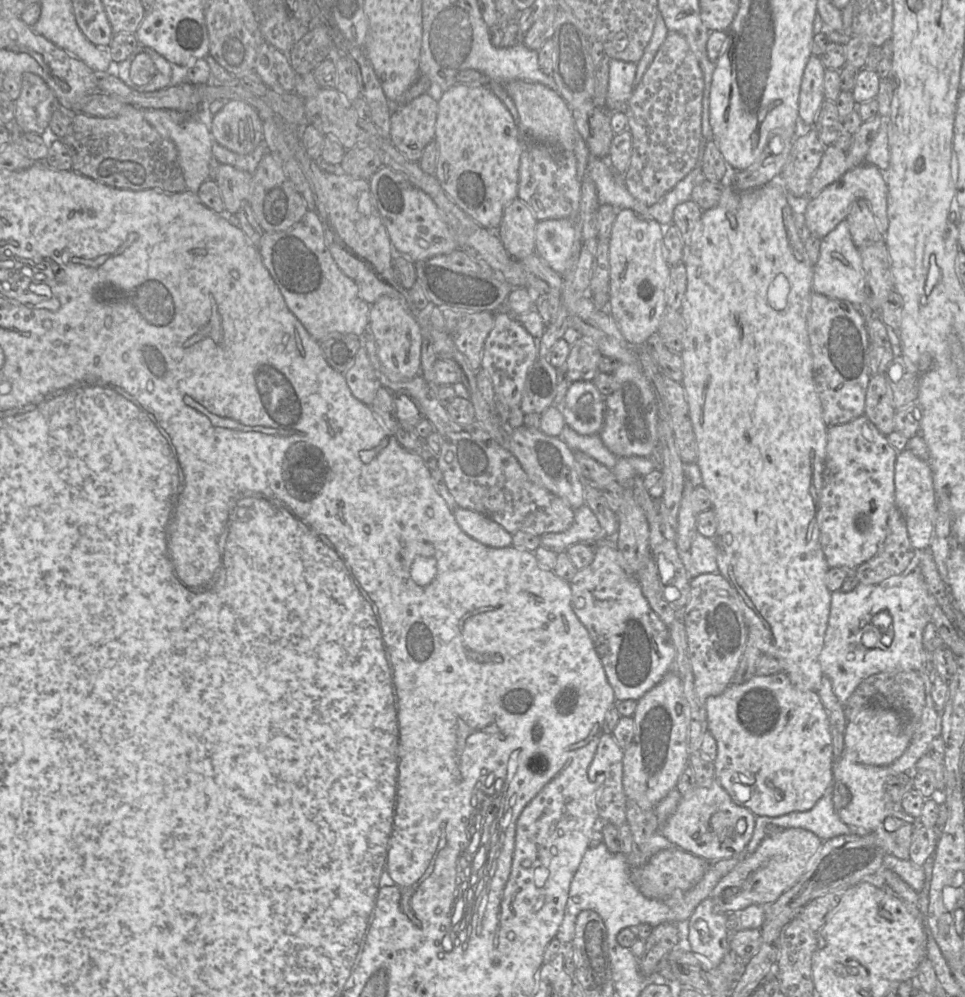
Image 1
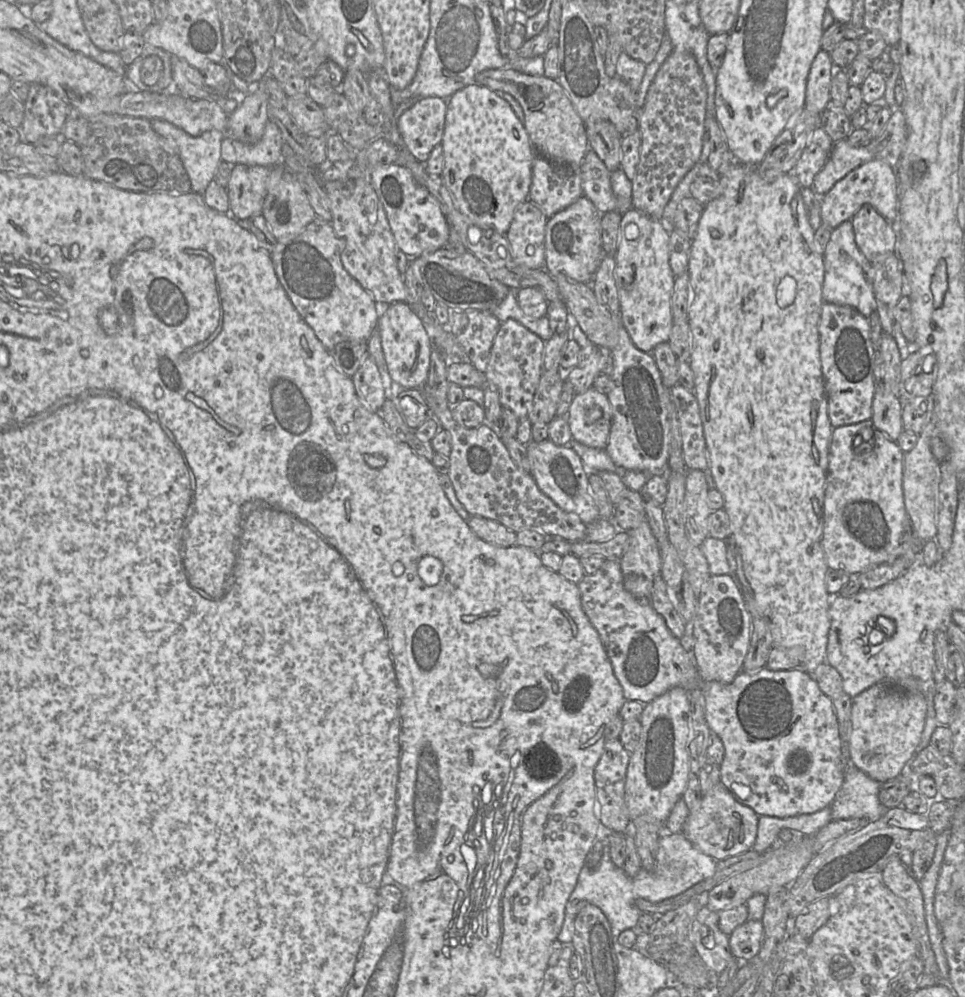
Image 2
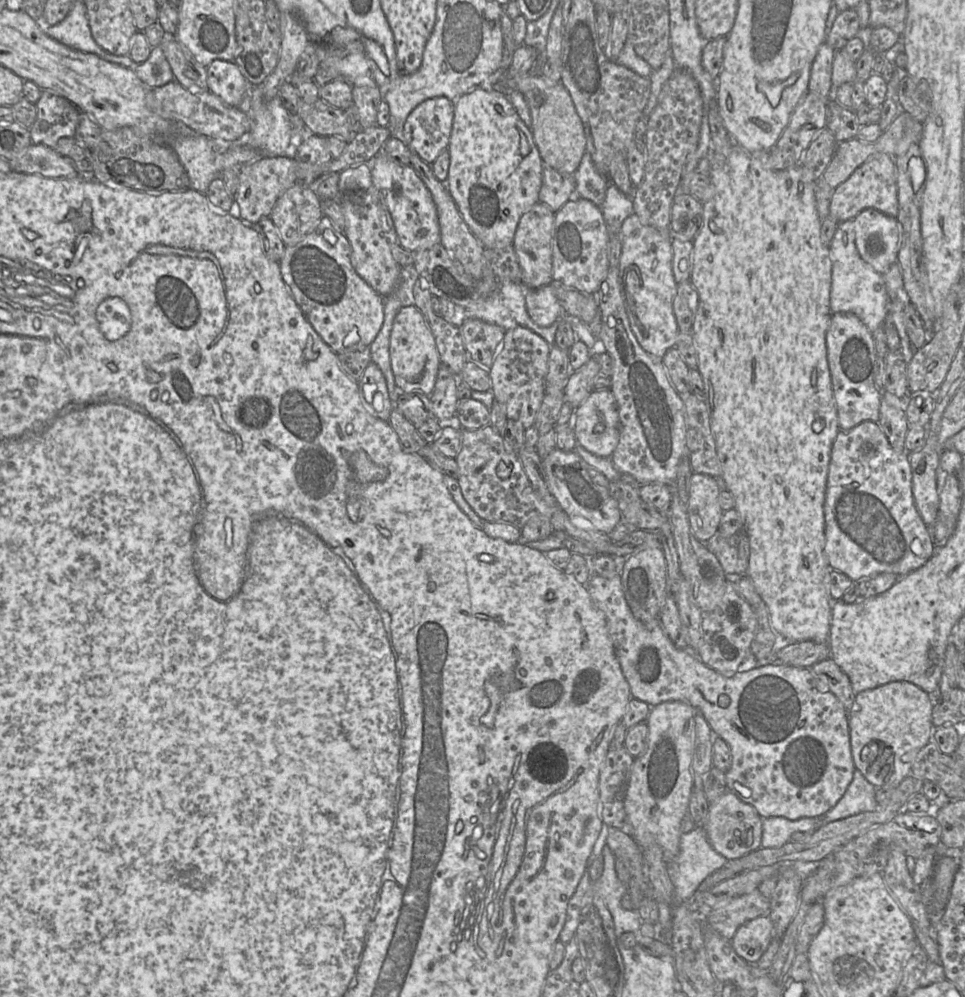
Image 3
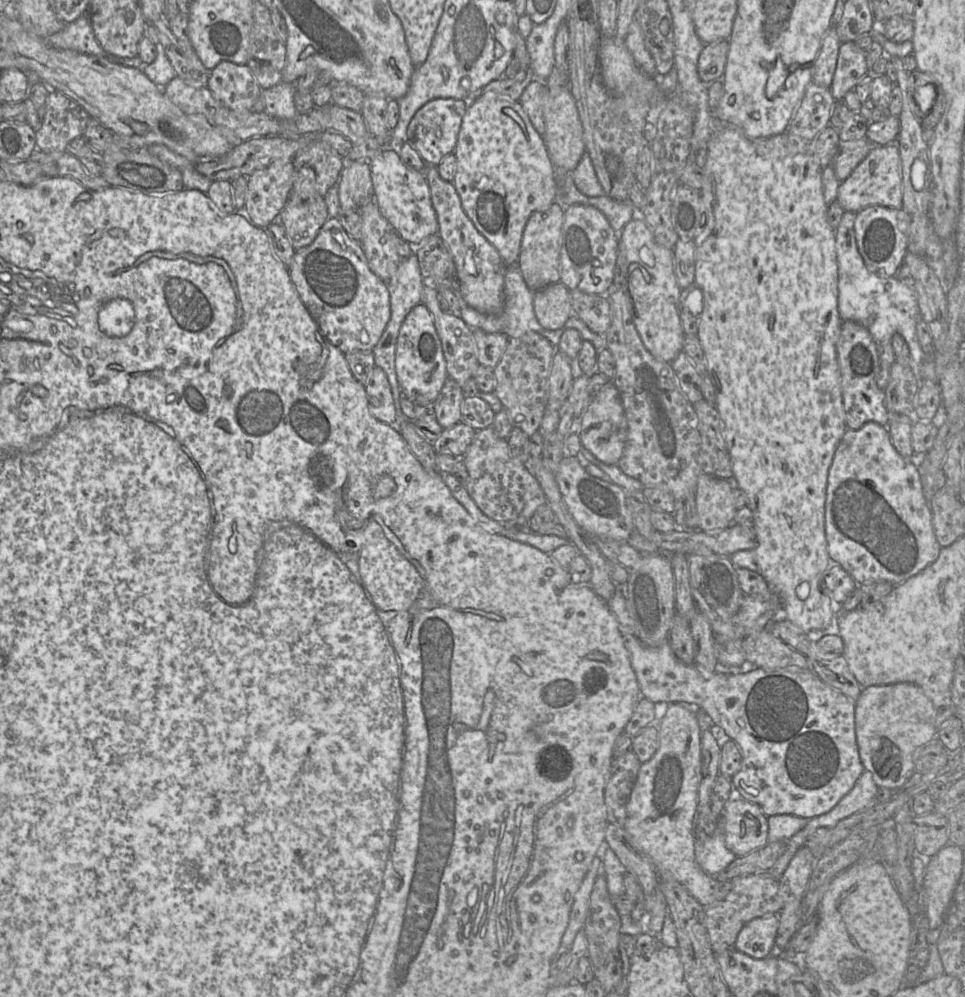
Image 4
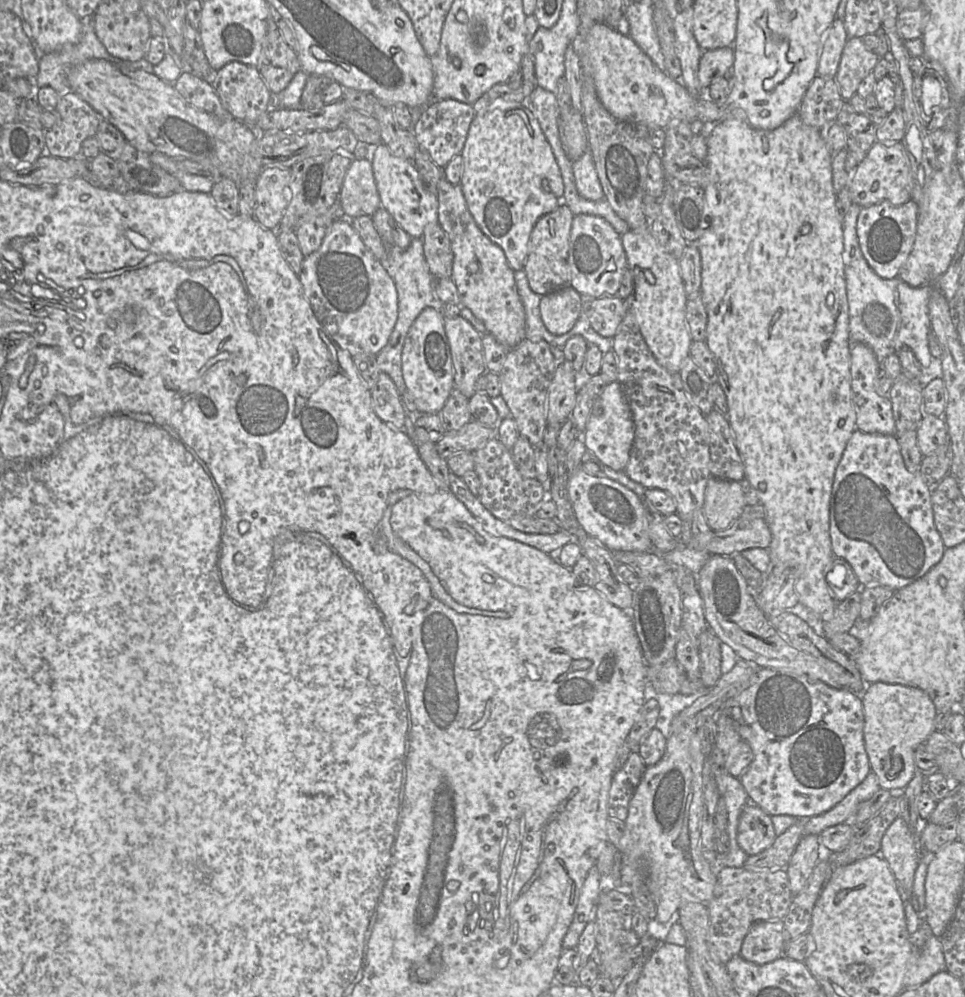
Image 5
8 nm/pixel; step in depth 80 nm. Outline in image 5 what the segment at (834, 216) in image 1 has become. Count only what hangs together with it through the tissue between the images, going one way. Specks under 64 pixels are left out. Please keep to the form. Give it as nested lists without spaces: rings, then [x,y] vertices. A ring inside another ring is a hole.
[[[876,142],[864,160],[851,173],[847,188],[853,204],[857,204],[862,208],[883,201],[900,206],[912,200],[912,172],[910,160],[903,143],[882,144]]]

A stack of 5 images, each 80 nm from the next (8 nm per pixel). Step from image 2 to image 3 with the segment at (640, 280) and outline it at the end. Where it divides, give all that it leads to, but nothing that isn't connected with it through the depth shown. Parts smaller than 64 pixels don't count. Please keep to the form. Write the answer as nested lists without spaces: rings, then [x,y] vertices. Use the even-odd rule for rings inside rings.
[[[633,213],[622,224],[621,244],[619,275],[630,327],[639,345],[661,360],[669,348],[675,347],[680,332],[673,311],[677,282],[672,269],[671,237],[663,237],[656,228],[642,224]]]

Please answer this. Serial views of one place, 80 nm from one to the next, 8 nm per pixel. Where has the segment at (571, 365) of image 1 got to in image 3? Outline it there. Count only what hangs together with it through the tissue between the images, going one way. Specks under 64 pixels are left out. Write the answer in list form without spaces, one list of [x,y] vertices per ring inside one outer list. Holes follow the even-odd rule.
[[[592,356],[586,364],[573,371],[564,389],[565,401],[571,403],[574,408],[579,407],[593,391],[593,381],[600,374],[599,370],[597,359]]]

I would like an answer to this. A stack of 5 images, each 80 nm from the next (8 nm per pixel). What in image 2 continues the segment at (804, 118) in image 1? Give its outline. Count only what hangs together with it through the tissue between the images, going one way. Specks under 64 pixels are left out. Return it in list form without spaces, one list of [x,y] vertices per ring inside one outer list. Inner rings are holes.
[[[820,50],[809,70],[806,84],[804,108],[817,114],[821,114],[830,99],[831,79],[834,66],[830,53]]]

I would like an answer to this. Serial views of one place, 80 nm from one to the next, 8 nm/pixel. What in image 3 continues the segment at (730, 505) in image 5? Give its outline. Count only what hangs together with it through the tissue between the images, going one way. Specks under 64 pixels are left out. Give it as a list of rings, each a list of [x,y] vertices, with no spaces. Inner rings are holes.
[[[695,472],[691,475],[687,516],[693,535],[704,544],[718,533],[724,512],[719,504],[722,488],[720,480],[710,475]]]

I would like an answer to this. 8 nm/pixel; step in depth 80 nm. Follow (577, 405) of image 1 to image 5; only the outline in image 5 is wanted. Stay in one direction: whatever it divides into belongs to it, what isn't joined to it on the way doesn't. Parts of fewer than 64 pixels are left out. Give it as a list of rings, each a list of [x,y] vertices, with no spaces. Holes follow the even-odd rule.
[[[618,381],[608,384],[603,392],[593,400],[593,406],[583,434],[579,432],[577,439],[582,439],[587,450],[592,452],[603,464],[613,470],[624,471],[626,468],[630,450],[634,440],[635,425],[629,403],[624,394],[623,388]]]

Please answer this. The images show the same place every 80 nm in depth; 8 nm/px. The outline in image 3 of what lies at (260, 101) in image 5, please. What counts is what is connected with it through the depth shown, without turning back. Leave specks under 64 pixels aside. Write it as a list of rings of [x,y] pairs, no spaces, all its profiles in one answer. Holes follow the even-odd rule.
[[[221,59],[213,60],[207,69],[208,90],[225,104],[247,111],[250,107],[252,85],[236,64]]]

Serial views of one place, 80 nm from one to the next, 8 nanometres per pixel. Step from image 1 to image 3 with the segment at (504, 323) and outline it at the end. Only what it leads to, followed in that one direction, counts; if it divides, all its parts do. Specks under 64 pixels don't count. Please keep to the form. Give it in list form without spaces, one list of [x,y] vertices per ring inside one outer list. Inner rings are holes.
[[[518,326],[505,331],[503,342],[488,370],[491,392],[503,404],[508,419],[519,422],[524,429],[534,426],[536,415],[546,392],[546,375],[551,346],[538,334]]]

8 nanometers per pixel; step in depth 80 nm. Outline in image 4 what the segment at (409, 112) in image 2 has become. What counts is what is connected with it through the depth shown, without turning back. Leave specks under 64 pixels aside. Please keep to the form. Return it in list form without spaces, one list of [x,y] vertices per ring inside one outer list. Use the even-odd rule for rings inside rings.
[[[437,98],[427,102],[414,114],[407,127],[407,141],[416,149],[426,164],[437,167],[444,156],[454,152],[468,104],[469,101],[464,100]]]

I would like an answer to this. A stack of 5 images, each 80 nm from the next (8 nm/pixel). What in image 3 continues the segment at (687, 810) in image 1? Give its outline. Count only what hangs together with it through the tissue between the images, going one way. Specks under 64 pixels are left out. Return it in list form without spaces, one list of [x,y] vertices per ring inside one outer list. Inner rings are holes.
[[[727,790],[717,800],[709,803],[703,829],[713,849],[727,860],[733,860],[761,848],[762,820],[753,806]]]

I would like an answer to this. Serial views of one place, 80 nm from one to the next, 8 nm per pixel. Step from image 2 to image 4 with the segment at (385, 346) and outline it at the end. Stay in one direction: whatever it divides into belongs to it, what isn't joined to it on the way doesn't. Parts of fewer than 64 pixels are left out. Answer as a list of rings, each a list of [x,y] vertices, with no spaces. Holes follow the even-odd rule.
[[[420,303],[405,317],[396,343],[395,368],[403,393],[412,393],[422,403],[433,404],[448,378],[442,344],[434,319],[428,308]]]

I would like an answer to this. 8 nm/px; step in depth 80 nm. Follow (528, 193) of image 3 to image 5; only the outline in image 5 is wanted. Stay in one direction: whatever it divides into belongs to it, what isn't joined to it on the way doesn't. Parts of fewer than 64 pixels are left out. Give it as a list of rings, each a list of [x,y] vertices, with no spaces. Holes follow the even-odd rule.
[[[495,102],[484,112],[475,112],[460,154],[464,170],[460,185],[477,225],[502,248],[510,267],[524,270],[531,232],[537,221],[562,202],[564,183],[550,144],[534,114],[519,102]]]

